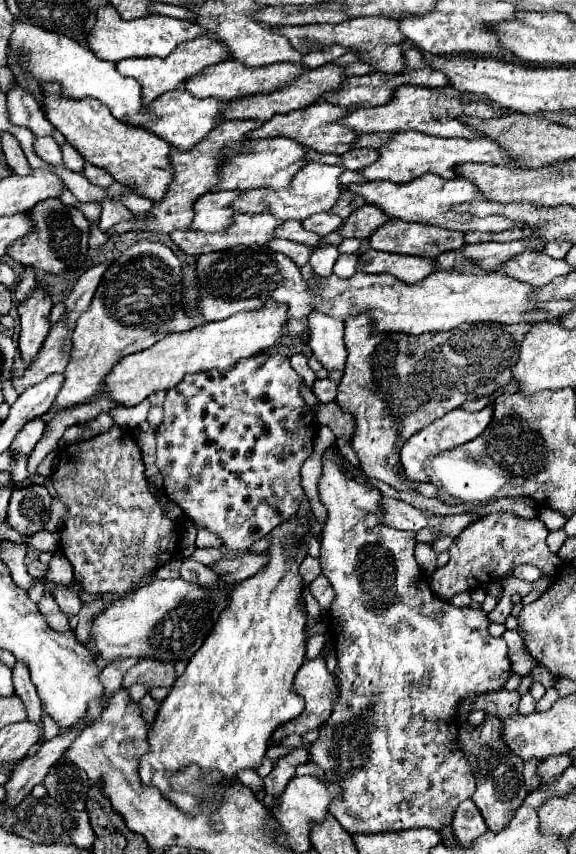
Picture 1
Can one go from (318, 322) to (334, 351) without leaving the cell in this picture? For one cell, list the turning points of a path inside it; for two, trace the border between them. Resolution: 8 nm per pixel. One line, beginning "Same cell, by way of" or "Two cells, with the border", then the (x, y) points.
Same cell, by way of (331, 328)

